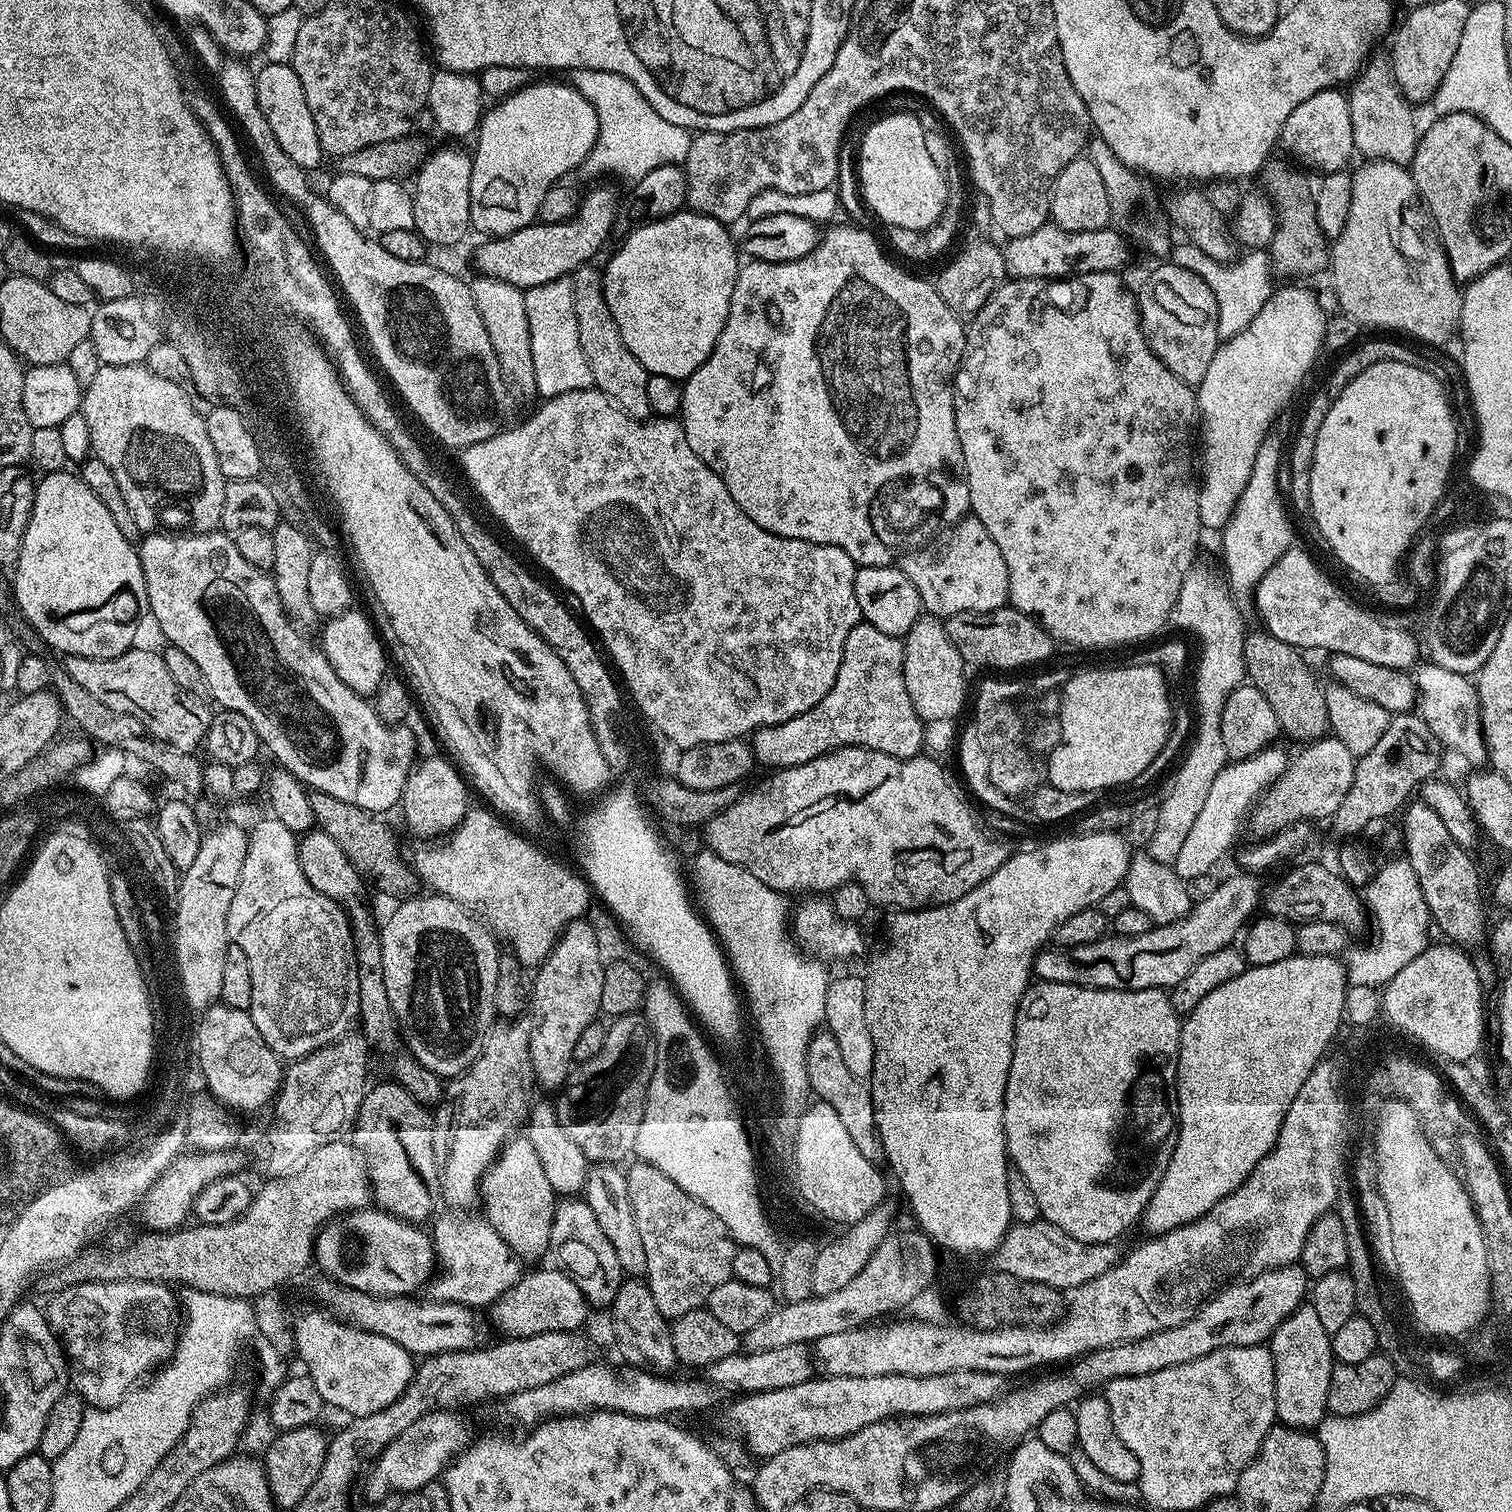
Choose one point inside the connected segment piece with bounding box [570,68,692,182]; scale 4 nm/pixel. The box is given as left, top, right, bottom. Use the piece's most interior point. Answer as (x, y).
(633, 138)

